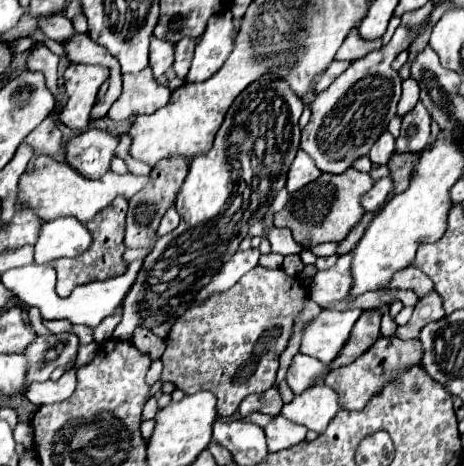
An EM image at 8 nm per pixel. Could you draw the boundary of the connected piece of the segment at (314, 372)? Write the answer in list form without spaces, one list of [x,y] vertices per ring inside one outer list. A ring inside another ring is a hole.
[[[297,354],[291,364],[291,372],[287,374],[287,384],[295,394],[303,394],[311,386],[315,386],[321,378],[325,378],[327,366],[311,356]]]

